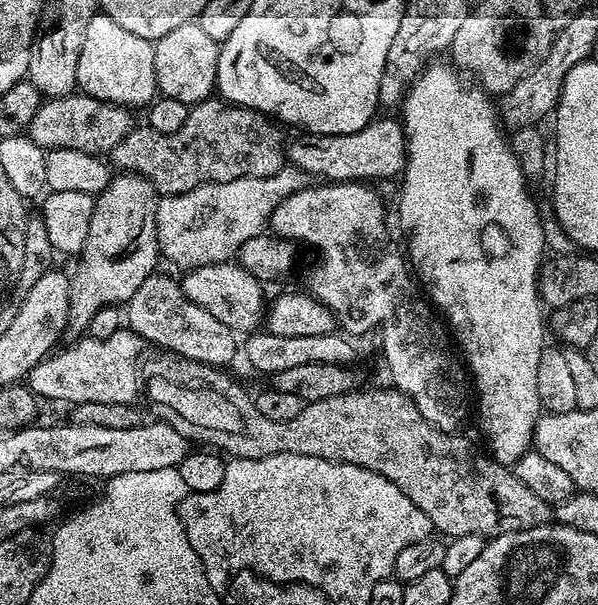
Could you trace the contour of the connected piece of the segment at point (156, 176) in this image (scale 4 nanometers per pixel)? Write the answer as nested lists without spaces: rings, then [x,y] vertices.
[[[210,97],[205,99],[201,103],[194,103],[189,108],[189,116],[183,125],[180,126],[179,131],[175,133],[159,133],[155,129],[148,125],[134,125],[130,131],[117,145],[115,145],[111,152],[112,166],[116,168],[118,172],[128,173],[130,175],[141,175],[149,182],[155,190],[157,190],[158,196],[164,197],[167,195],[182,195],[187,193],[191,189],[195,189],[199,185],[204,183],[222,183],[223,181],[235,181],[239,177],[271,177],[275,173],[279,173],[282,167],[287,163],[287,139],[281,136],[282,128],[278,126],[276,122],[268,115],[261,115],[257,111],[252,111],[246,107],[236,107],[233,103],[227,103],[217,97]]]

